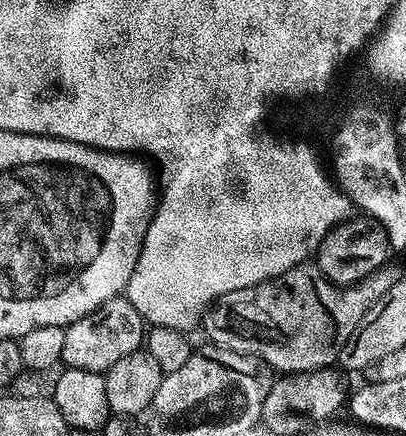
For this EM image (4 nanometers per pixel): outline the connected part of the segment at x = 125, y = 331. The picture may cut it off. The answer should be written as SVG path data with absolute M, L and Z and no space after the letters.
M125 294L117 295L115 299L104 301L92 313L80 317L80 321L70 324L66 328L64 337L64 353L62 363L66 367L75 367L85 371L105 372L120 357L128 357L128 353L139 350L144 343L144 320L126 299Z

